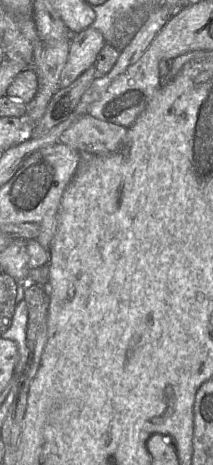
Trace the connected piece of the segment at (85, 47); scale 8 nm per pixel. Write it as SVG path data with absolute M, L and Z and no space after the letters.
M92 26L72 35L68 59L60 75L60 88L69 86L85 70L95 65L96 57L105 43L102 33Z

